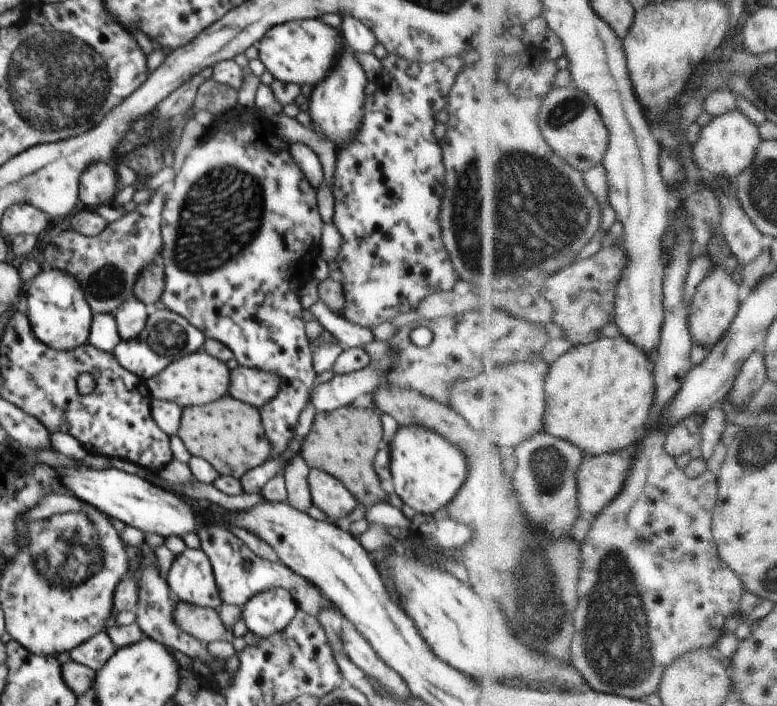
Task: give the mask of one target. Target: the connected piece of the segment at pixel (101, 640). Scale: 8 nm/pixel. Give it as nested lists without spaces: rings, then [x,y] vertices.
[[[104,630],[89,638],[84,644],[76,646],[68,652],[70,660],[88,666],[95,671],[100,670],[111,656],[116,654],[117,648],[108,633]]]

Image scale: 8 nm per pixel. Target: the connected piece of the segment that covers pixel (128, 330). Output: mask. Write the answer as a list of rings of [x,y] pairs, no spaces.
[[[132,296],[124,300],[113,314],[121,340],[138,338],[146,326],[147,315],[150,313],[151,310],[136,297]]]

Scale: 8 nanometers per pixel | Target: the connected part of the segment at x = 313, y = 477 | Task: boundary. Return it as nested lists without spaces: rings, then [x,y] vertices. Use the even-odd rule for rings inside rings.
[[[310,469],[308,486],[313,504],[332,520],[348,518],[359,503],[337,478],[322,470]]]

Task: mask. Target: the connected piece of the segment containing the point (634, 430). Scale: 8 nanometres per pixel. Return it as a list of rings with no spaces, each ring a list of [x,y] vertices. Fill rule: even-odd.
[[[624,335],[617,338],[604,337],[592,343],[571,348],[551,365],[545,382],[548,409],[545,431],[564,438],[584,450],[586,460],[609,452],[620,452],[636,446],[645,435],[654,408],[657,392],[657,376],[653,358],[644,348],[636,346]]]

